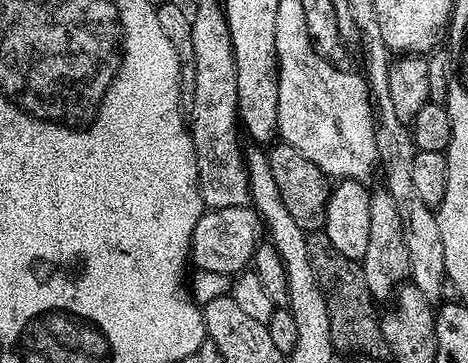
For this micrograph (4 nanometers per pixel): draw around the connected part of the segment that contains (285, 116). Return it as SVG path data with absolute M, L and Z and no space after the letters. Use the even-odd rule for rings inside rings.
M335 63L324 68L324 72L304 72L304 64L300 64L300 68L288 68L288 72L284 72L284 84L277 80L276 89L276 126L281 141L291 141L293 145L302 146L304 155L309 156L314 166L321 168L329 178L364 182L375 168L377 171L378 128L374 123L370 89L363 75L339 72Z

